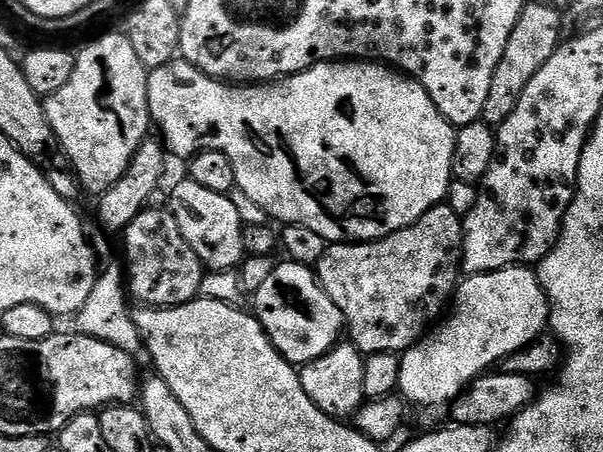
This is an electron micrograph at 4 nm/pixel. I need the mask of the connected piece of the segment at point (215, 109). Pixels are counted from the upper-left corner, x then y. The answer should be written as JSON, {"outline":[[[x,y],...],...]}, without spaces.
{"outline":[[[176,58],[170,64],[150,69],[147,77],[147,97],[154,127],[163,131],[161,139],[172,157],[190,158],[209,150],[225,154],[229,162],[233,162],[235,187],[249,194],[249,198],[253,198],[253,202],[257,202],[257,206],[261,206],[261,210],[265,210],[272,221],[283,220],[284,225],[309,226],[309,230],[321,234],[321,238],[328,242],[380,240],[397,230],[405,230],[405,226],[413,226],[417,218],[421,218],[448,199],[453,181],[451,163],[456,129],[439,113],[437,106],[433,106],[433,98],[429,98],[429,94],[416,80],[382,62],[333,60],[326,64],[314,64],[304,72],[285,76],[274,82],[247,82],[240,86],[235,82],[216,80],[214,76],[203,73],[196,64]]]}

